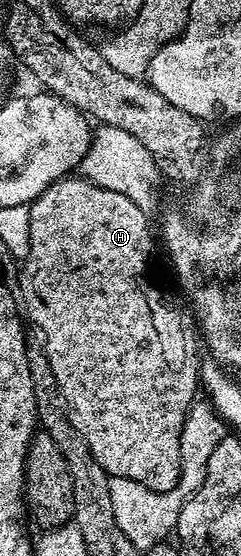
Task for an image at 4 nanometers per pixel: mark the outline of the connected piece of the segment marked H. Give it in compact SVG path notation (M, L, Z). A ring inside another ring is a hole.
M65 176L46 192L39 194L28 206L30 220L29 252L22 260L24 266L20 270L20 294L22 310L28 313L30 321L36 325L41 334L42 345L46 356L50 360L50 368L54 372L54 380L58 380L58 388L64 397L64 404L68 407L68 419L78 428L78 432L86 440L94 460L102 464L102 468L112 478L134 480L151 490L160 490L160 477L168 478L168 486L176 486L180 479L180 441L182 428L193 402L197 401L200 383L201 359L196 358L196 342L184 323L184 318L168 303L168 298L148 279L148 253L152 250L152 234L148 231L149 215L134 200L122 196L122 192L110 192L110 188L95 186L82 176Z

